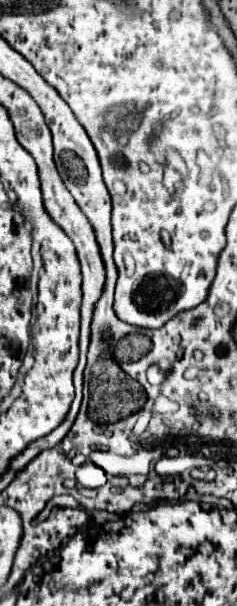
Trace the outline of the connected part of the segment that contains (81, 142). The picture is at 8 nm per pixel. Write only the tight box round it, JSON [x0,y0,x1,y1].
[26,62,118,286]

